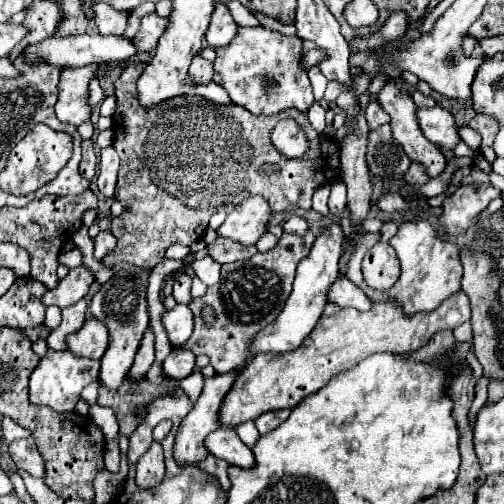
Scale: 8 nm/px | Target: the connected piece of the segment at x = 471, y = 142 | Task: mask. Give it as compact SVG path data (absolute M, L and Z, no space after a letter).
M463 126L463 128L459 130L459 134L461 134L461 140L463 140L467 146L479 150L479 146L481 146L481 134L479 134L477 130L473 130L473 128L469 128L469 126Z

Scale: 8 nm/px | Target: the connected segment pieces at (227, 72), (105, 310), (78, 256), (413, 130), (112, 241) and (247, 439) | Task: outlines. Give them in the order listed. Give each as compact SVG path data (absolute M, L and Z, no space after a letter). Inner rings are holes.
M239 28L239 34L231 40L229 46L215 50L217 58L213 62L215 76L213 82L221 84L227 92L231 102L245 106L253 114L277 114L285 108L297 108L301 112L307 112L313 104L313 92L311 82L307 78L307 72L299 70L299 58L301 58L301 46L295 42L295 36L283 36L279 32L273 32L269 28Z
M119 268L115 276L105 282L89 302L89 312L93 318L101 320L109 330L109 346L101 358L99 368L99 384L109 392L119 390L129 368L133 366L135 354L139 350L141 338L149 328L149 312L147 312L147 278L149 274L141 268Z
M73 248L71 252L61 254L59 260L61 260L61 264L65 264L65 266L69 266L69 268L75 268L75 266L81 264L81 260L83 260L83 252L81 252L79 248Z
M391 82L377 94L377 100L381 102L383 110L391 116L391 128L395 140L403 146L407 156L425 166L425 172L429 178L437 178L445 170L445 156L441 150L431 144L423 132L419 130L417 122L417 106L413 104L413 98L409 94L399 92Z
M103 230L95 236L93 242L95 242L95 260L101 260L105 254L113 252L113 248L117 244L117 238L113 236L111 230Z
M243 422L243 424L239 424L239 426L237 426L237 434L239 434L239 438L241 438L249 448L253 448L255 442L259 440L259 436L261 436L253 422Z

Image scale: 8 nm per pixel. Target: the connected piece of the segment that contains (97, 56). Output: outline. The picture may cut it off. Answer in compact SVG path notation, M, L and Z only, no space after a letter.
M83 34L83 36L71 36L71 38L63 38L63 40L57 40L57 38L47 38L39 44L33 44L33 46L27 46L25 48L25 56L27 56L27 62L47 62L47 64L57 64L57 66L63 66L63 68L69 68L69 66L85 66L85 64L93 64L93 62L125 62L129 60L131 56L135 56L139 50L137 46L133 44L133 40L125 38L125 36L103 36L103 34Z

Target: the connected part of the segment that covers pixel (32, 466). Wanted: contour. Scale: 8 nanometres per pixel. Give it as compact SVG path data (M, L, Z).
M21 438L21 440L9 442L7 452L19 468L29 470L29 474L33 474L35 478L45 478L45 462L33 438Z

